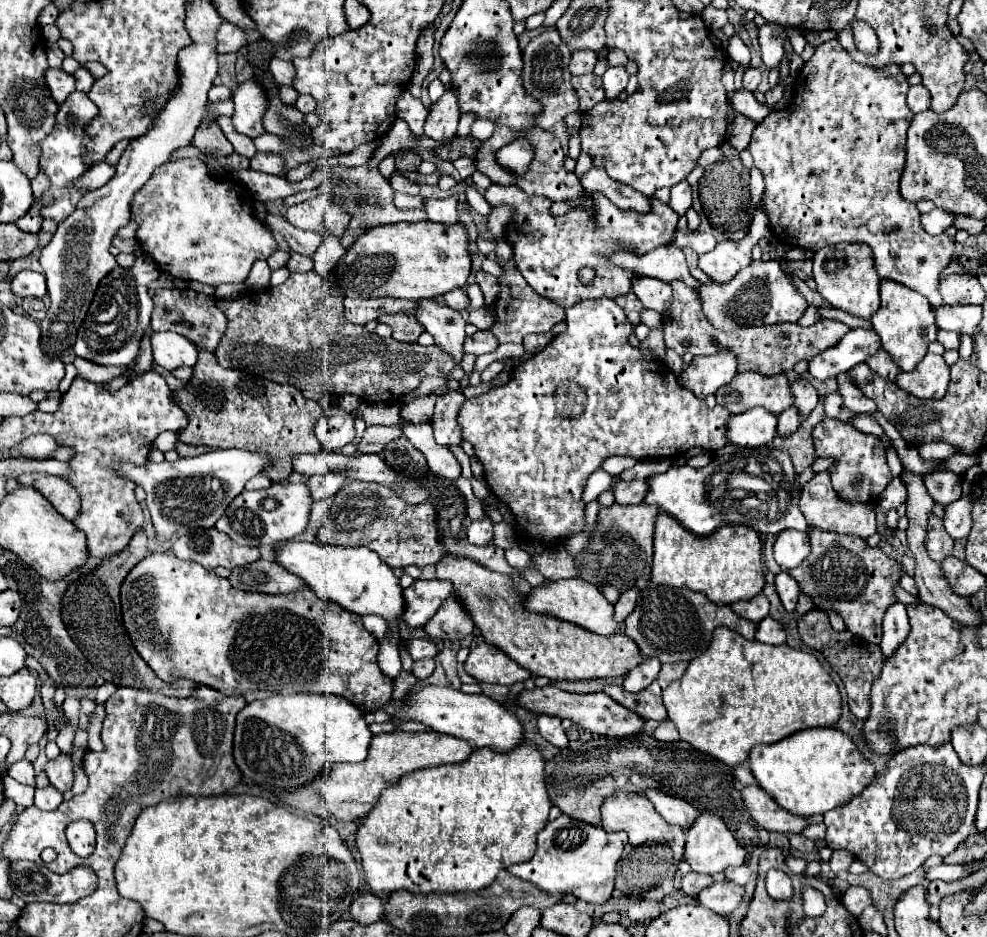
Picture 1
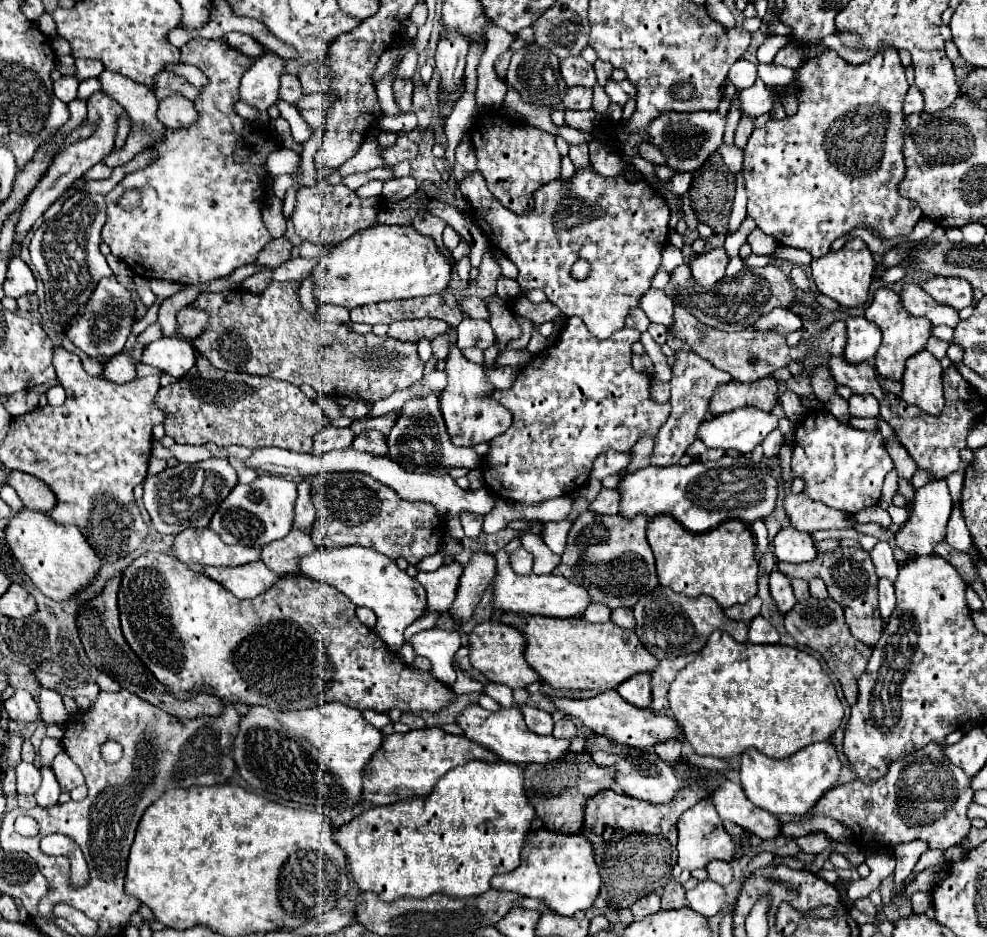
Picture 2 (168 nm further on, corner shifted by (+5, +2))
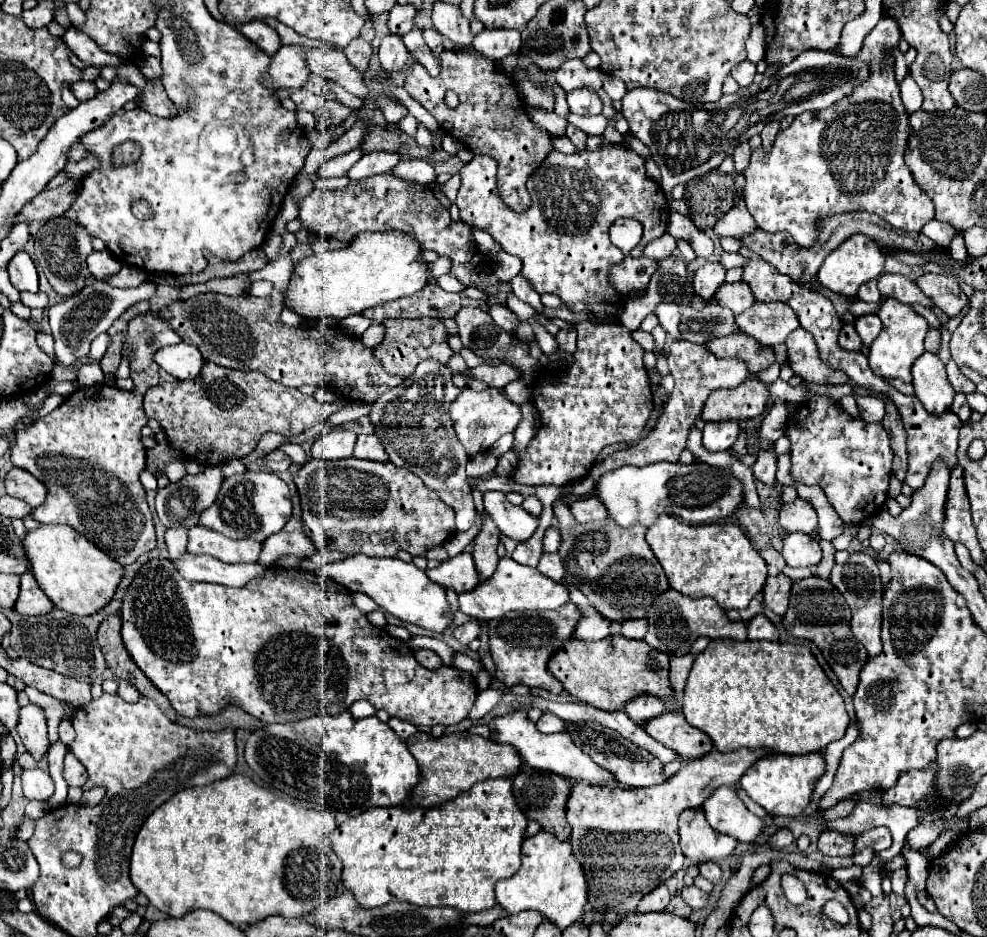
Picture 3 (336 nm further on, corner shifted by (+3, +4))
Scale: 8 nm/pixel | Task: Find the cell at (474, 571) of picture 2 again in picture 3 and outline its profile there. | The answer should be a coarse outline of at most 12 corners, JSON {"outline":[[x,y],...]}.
{"outline":[[484,517],[474,537],[474,563],[480,581],[496,571],[500,531]]}

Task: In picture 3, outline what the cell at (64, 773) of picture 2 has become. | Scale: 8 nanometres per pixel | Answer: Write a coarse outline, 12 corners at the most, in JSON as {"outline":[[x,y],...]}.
{"outline":[[70,751],[62,775],[68,785],[82,787],[86,767]]}

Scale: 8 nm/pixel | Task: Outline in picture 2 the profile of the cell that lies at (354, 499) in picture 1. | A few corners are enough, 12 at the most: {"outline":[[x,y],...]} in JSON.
{"outline":[[362,473],[312,479],[316,547],[418,565],[444,521]]}

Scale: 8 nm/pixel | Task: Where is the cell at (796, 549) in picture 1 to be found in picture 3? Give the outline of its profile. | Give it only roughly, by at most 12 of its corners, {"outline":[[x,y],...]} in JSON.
{"outline":[[788,533],[788,567],[816,567],[822,549],[808,533]]}

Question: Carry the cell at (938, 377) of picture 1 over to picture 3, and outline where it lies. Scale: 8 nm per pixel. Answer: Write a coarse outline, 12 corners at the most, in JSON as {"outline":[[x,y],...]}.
{"outline":[[934,353],[912,367],[916,397],[928,413],[952,405],[946,367]]}

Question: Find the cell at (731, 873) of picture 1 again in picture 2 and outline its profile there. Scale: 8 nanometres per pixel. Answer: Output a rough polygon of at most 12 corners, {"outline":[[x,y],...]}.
{"outline":[[712,861],[706,867],[708,877],[724,887],[734,879],[726,861]]}

